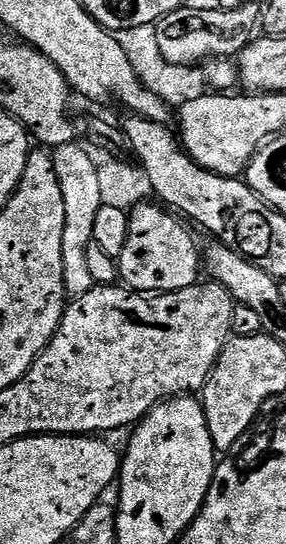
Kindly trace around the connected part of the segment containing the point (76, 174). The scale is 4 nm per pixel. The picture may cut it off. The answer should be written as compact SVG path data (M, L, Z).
M77 142L53 148L56 165L56 181L60 181L60 194L64 197L64 273L67 288L89 289L95 286L93 277L89 275L88 253L92 250L93 229L96 213L103 205L100 193L100 173L94 164L94 156L90 151L78 147Z

